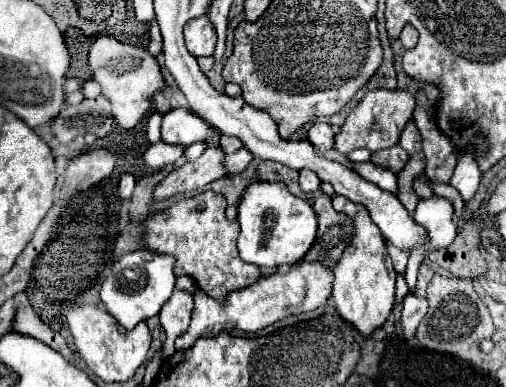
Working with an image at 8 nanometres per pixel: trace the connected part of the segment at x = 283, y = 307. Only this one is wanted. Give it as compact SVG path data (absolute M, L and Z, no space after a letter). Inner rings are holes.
M323 261L313 263L299 263L289 267L287 273L275 273L271 277L261 277L253 287L245 287L241 291L235 291L227 295L223 303L211 299L203 291L197 291L193 295L193 317L191 325L185 333L181 333L175 339L175 349L183 351L189 349L199 337L215 337L223 329L241 329L247 333L255 333L267 325L273 325L279 319L301 315L307 311L313 311L317 307L327 305L331 297L331 279L333 279L333 267L325 265ZM181 343L181 345L179 345Z

